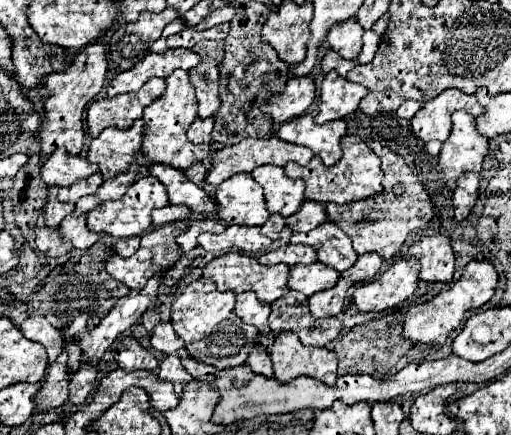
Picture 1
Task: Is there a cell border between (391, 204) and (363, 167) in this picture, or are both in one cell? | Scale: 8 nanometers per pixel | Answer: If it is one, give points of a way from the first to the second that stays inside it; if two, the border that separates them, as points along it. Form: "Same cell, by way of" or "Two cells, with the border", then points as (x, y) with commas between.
Two cells, with the border (325, 205), (327, 203), (336, 203), (337, 205), (351, 204), (374, 197), (383, 192), (384, 171), (381, 169), (379, 156), (368, 144)

